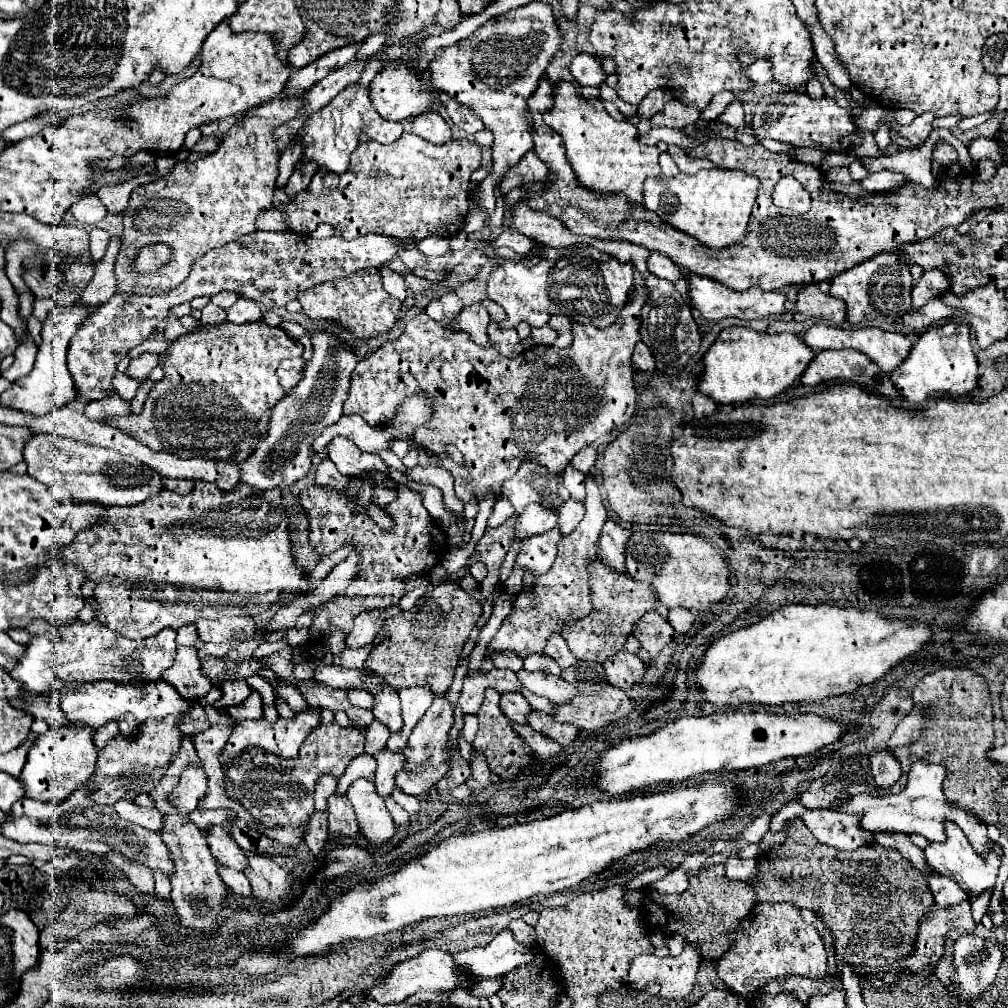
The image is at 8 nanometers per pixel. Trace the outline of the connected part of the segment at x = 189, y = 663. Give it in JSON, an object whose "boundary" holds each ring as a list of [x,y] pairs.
{"boundary":[[[179,646],[175,664],[163,672],[163,680],[175,686],[175,690],[185,698],[201,698],[211,690],[211,680],[203,674],[201,662],[197,658],[197,648]]]}

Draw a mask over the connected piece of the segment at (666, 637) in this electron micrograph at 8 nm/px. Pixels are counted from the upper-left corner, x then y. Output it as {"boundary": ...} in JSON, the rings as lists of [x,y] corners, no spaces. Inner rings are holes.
{"boundary":[[[645,612],[633,626],[633,634],[639,640],[639,644],[651,654],[651,658],[655,658],[659,654],[659,650],[671,642],[675,630],[671,628],[671,624],[657,612]]]}

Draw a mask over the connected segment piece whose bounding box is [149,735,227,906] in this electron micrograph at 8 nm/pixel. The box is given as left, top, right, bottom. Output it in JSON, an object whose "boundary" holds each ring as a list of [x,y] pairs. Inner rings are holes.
{"boundary":[[[183,735],[181,747],[175,762],[172,762],[163,776],[163,780],[159,780],[157,786],[149,794],[154,800],[155,807],[165,814],[165,822],[163,822],[163,828],[161,828],[161,838],[167,844],[169,854],[171,854],[171,860],[175,864],[175,872],[171,874],[171,888],[173,888],[171,894],[199,894],[205,906],[207,904],[213,906],[213,904],[219,904],[221,902],[221,898],[223,898],[223,894],[227,890],[225,882],[217,874],[217,860],[211,856],[209,848],[207,848],[207,842],[205,842],[205,836],[201,834],[201,830],[197,826],[193,826],[193,822],[189,820],[189,814],[179,812],[169,802],[171,792],[179,784],[180,776],[183,770],[187,768],[187,764],[193,764],[193,762],[197,764],[199,762],[199,758],[195,754],[193,742],[190,739],[190,737]]]}

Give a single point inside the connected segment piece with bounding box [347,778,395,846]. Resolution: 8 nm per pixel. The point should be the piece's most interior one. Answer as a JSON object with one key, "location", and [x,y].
{"location":[375,822]}

